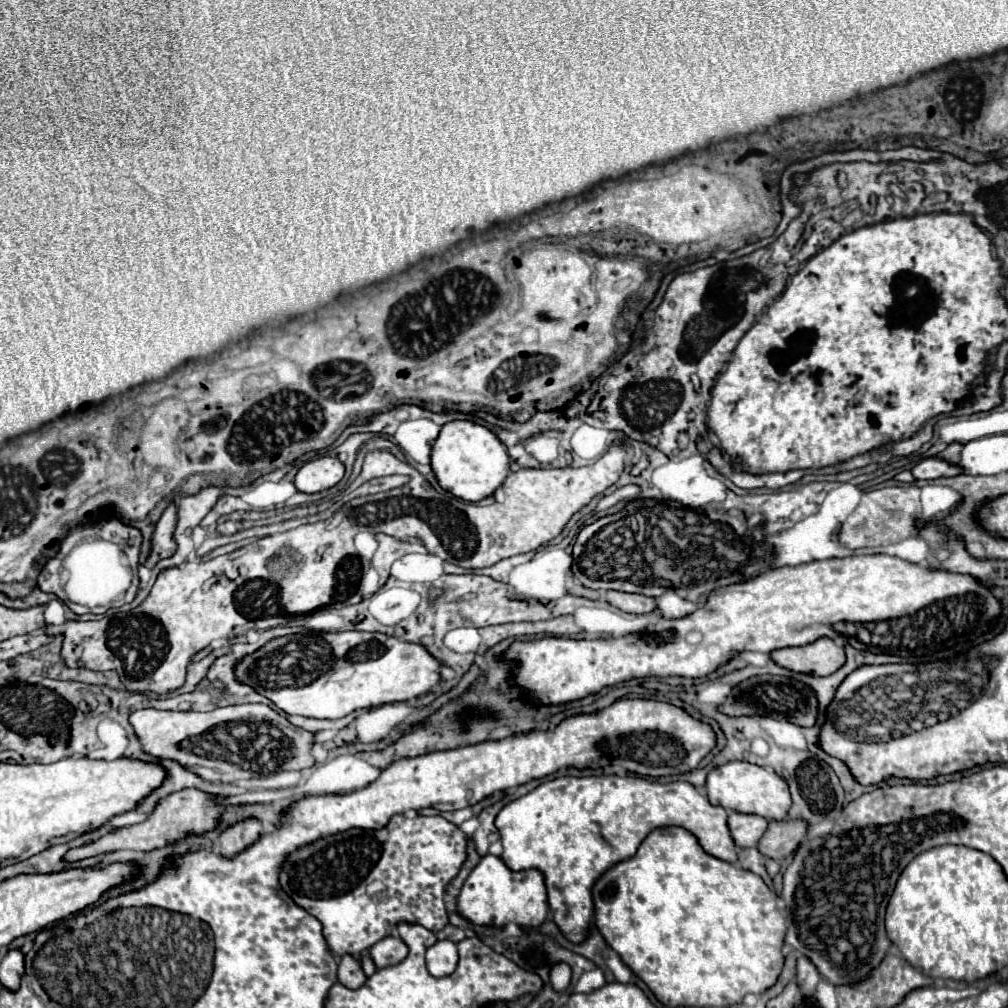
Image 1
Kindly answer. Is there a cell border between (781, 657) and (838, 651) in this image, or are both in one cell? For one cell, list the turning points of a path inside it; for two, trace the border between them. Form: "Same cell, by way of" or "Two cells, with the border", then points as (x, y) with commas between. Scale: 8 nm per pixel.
Same cell, by way of (809, 657)

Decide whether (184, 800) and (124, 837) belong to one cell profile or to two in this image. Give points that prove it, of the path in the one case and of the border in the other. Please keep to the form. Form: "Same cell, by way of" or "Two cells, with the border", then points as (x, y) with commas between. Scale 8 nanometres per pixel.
Same cell, by way of (162, 830)

